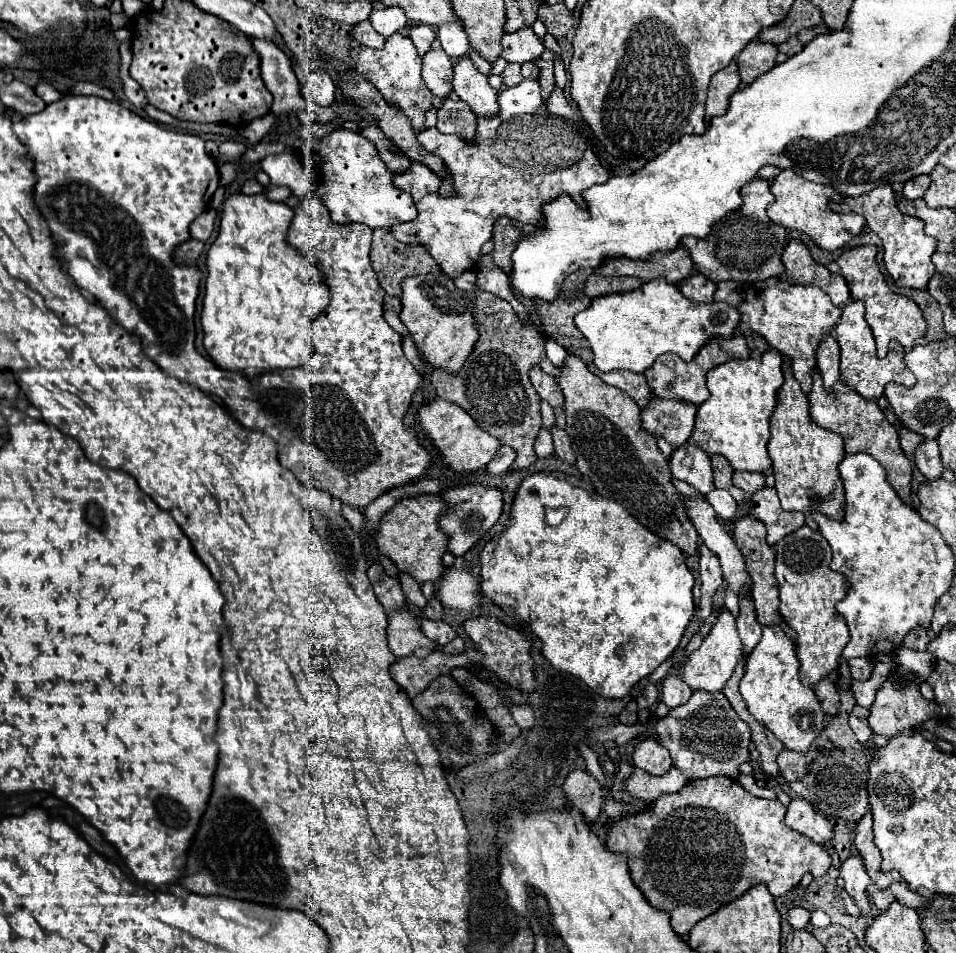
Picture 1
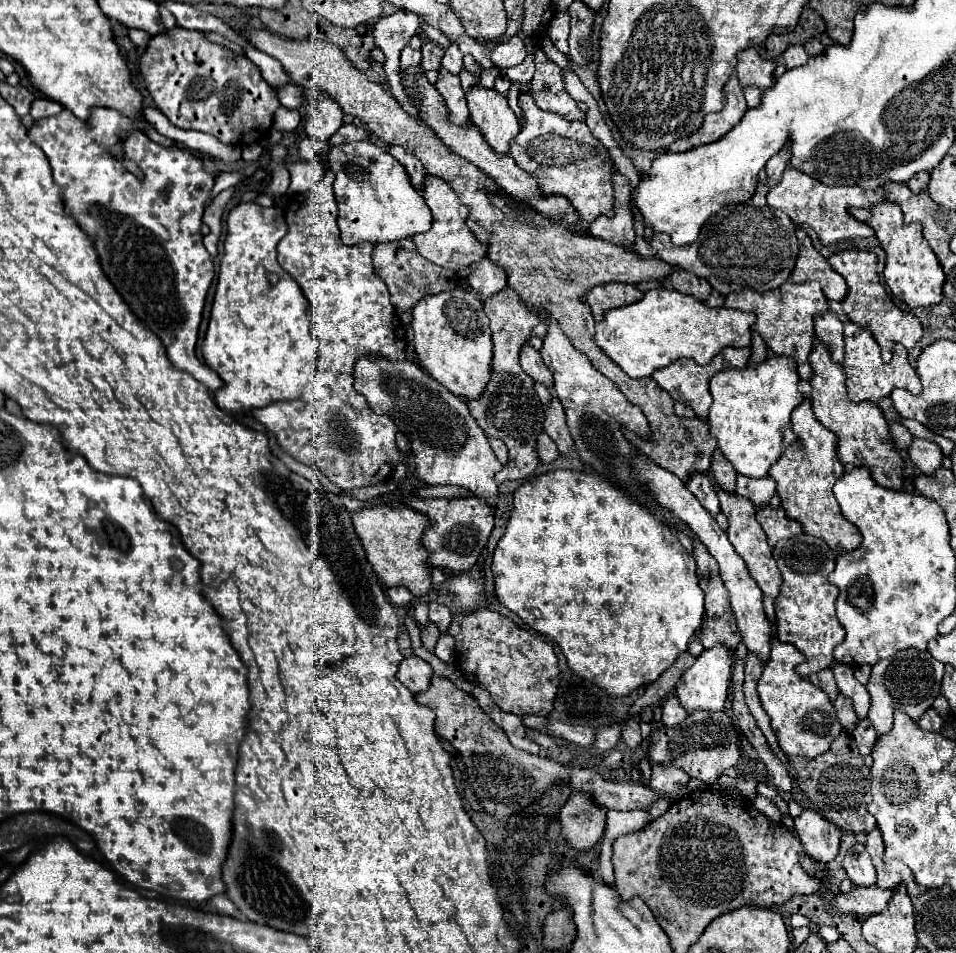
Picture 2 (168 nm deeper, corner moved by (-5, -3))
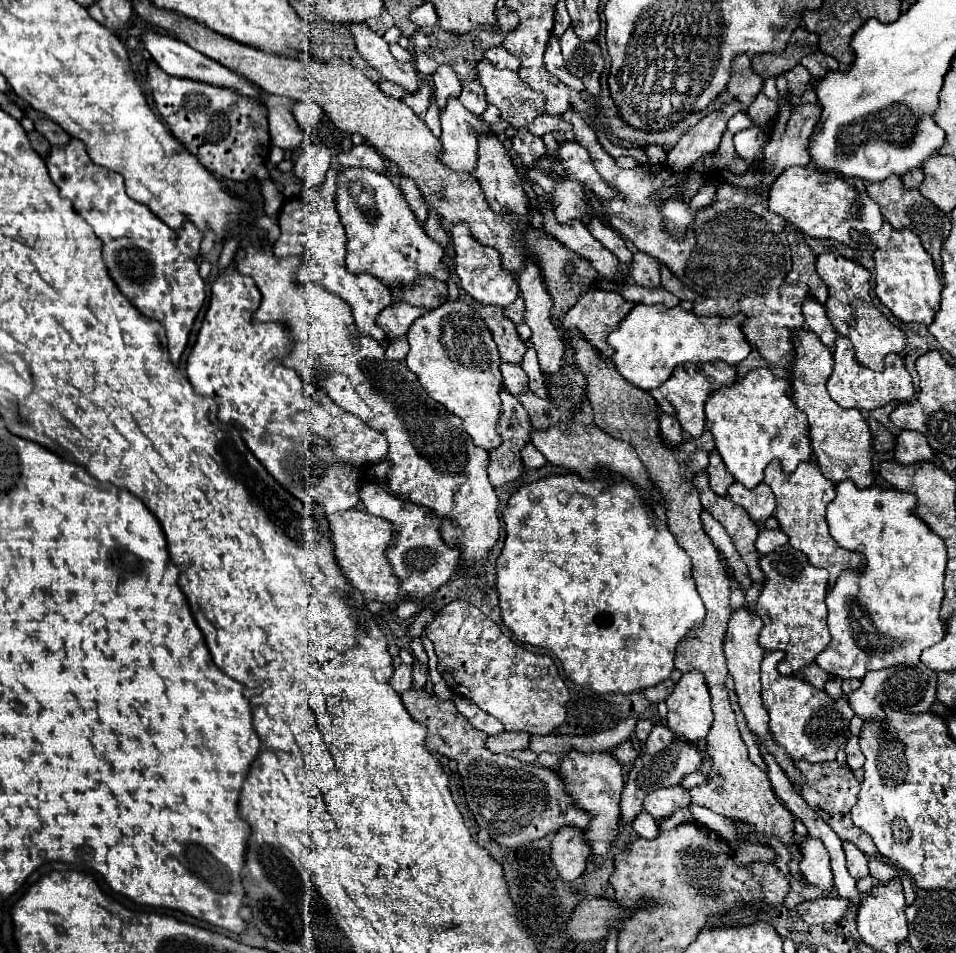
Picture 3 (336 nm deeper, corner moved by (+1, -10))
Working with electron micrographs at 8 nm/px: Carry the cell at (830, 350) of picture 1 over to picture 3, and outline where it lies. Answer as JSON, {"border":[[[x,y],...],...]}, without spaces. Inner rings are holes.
{"border":[[[813,296],[807,298],[807,302],[803,304],[803,316],[805,316],[805,324],[807,328],[811,328],[813,332],[817,332],[817,336],[821,338],[821,342],[829,348],[833,348],[833,342],[837,338],[837,332],[833,330],[829,318],[827,318],[827,310],[823,304],[819,304]]]}

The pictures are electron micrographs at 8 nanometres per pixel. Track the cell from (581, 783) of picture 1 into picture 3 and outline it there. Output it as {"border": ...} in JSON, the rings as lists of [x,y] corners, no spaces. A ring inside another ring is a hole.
{"border":[[[565,828],[553,836],[549,856],[553,866],[557,868],[559,878],[565,882],[571,882],[577,876],[581,876],[585,870],[589,844],[581,838],[579,828]]]}

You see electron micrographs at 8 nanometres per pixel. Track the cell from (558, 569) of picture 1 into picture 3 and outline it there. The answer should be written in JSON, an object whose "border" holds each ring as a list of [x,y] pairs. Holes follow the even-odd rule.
{"border":[[[553,474],[533,484],[521,486],[509,498],[503,510],[503,522],[505,522],[507,538],[505,538],[503,552],[497,558],[497,590],[499,590],[503,624],[517,636],[519,642],[551,650],[561,660],[565,676],[571,682],[579,686],[587,686],[601,694],[609,694],[609,692],[629,694],[629,692],[651,688],[669,678],[669,674],[675,668],[673,666],[675,646],[681,642],[681,638],[685,638],[687,630],[701,624],[701,618],[705,618],[705,608],[695,590],[695,580],[691,576],[691,558],[677,546],[667,524],[655,516],[651,506],[647,512],[647,502],[633,482],[625,482],[625,478],[619,474],[607,474],[605,478],[597,478],[597,480],[583,480],[579,474]]]}

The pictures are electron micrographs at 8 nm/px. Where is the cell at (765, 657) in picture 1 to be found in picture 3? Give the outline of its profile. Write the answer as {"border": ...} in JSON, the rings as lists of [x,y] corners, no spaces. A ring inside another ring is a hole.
{"border":[[[765,652],[761,662],[761,698],[763,706],[769,712],[769,726],[773,738],[781,742],[785,752],[795,760],[807,762],[827,762],[835,760],[839,746],[849,730],[849,720],[853,718],[853,710],[845,696],[831,698],[825,690],[817,690],[809,682],[791,682],[789,678],[777,672],[777,664],[781,662],[781,652]]]}

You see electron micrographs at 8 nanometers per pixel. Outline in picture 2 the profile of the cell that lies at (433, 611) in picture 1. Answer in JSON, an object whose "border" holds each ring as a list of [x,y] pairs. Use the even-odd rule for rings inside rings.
{"border":[[[431,621],[421,627],[421,639],[423,639],[423,643],[425,643],[425,647],[427,647],[429,651],[435,647],[439,635],[441,635],[441,633],[439,633],[439,627],[437,627],[435,623],[431,623]]]}

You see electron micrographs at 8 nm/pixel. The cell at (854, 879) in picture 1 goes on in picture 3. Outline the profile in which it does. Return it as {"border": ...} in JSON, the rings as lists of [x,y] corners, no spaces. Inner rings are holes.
{"border":[[[843,842],[843,850],[845,850],[845,856],[847,856],[847,868],[851,872],[851,876],[855,880],[861,880],[869,874],[869,868],[867,868],[867,862],[869,862],[869,856],[865,856],[855,844],[851,842]]]}

